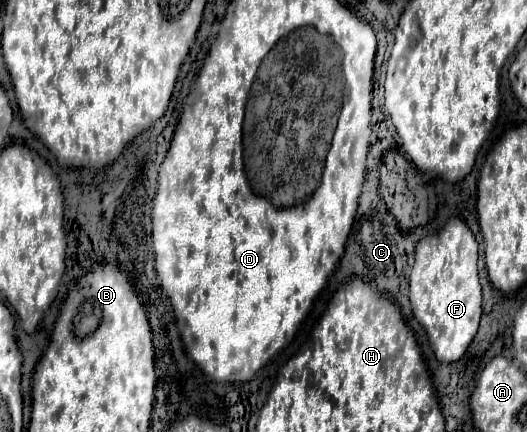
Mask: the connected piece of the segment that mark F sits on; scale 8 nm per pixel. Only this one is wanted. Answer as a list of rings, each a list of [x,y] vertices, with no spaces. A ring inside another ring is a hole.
[[[448,219],[440,233],[422,239],[410,273],[410,305],[426,329],[430,347],[440,363],[458,361],[472,343],[482,315],[482,287],[478,281],[478,243],[464,221]]]

